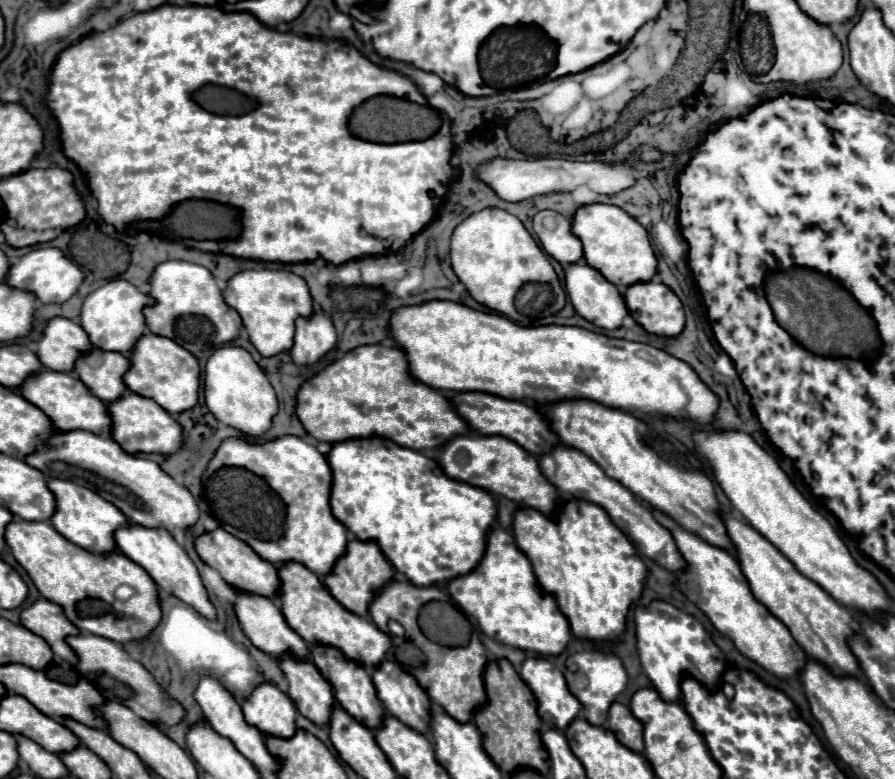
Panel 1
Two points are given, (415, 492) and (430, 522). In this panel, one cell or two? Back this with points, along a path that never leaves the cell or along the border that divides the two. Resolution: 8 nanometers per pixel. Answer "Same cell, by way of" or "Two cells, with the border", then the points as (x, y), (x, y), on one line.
Same cell, by way of (425, 517)

